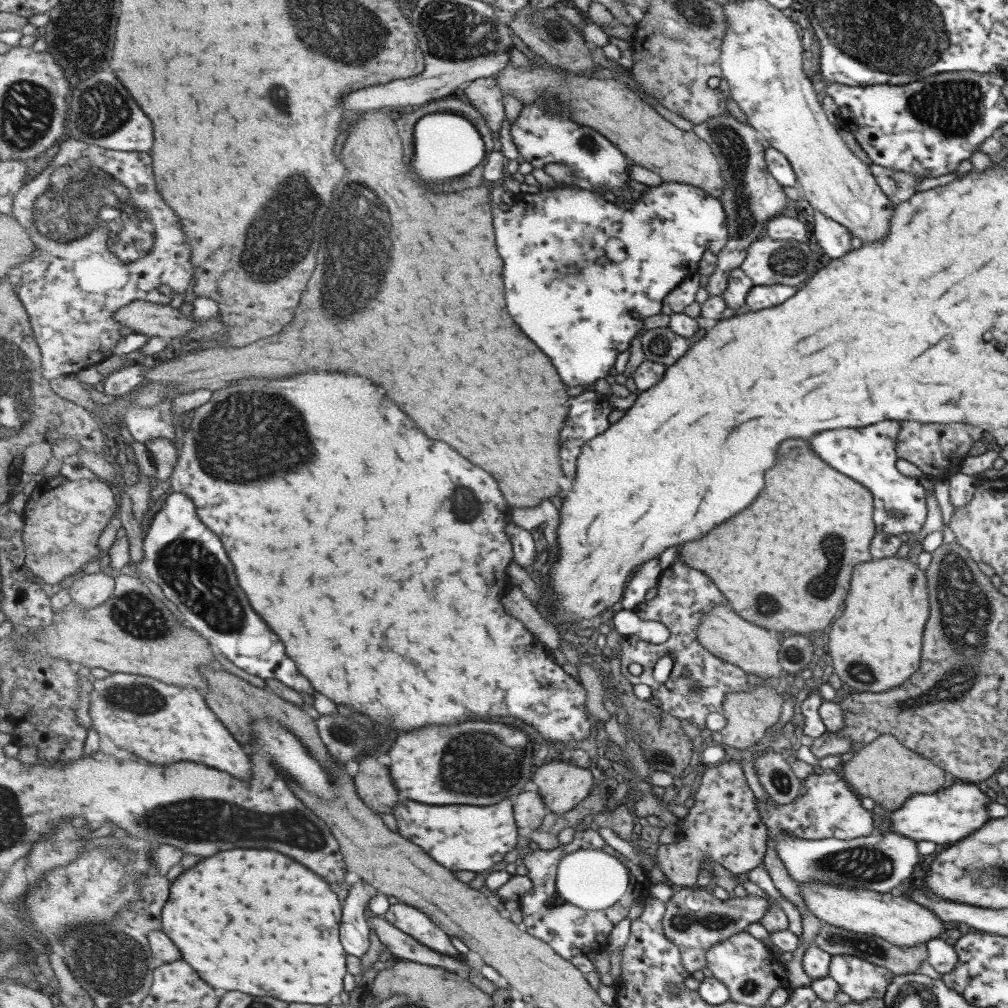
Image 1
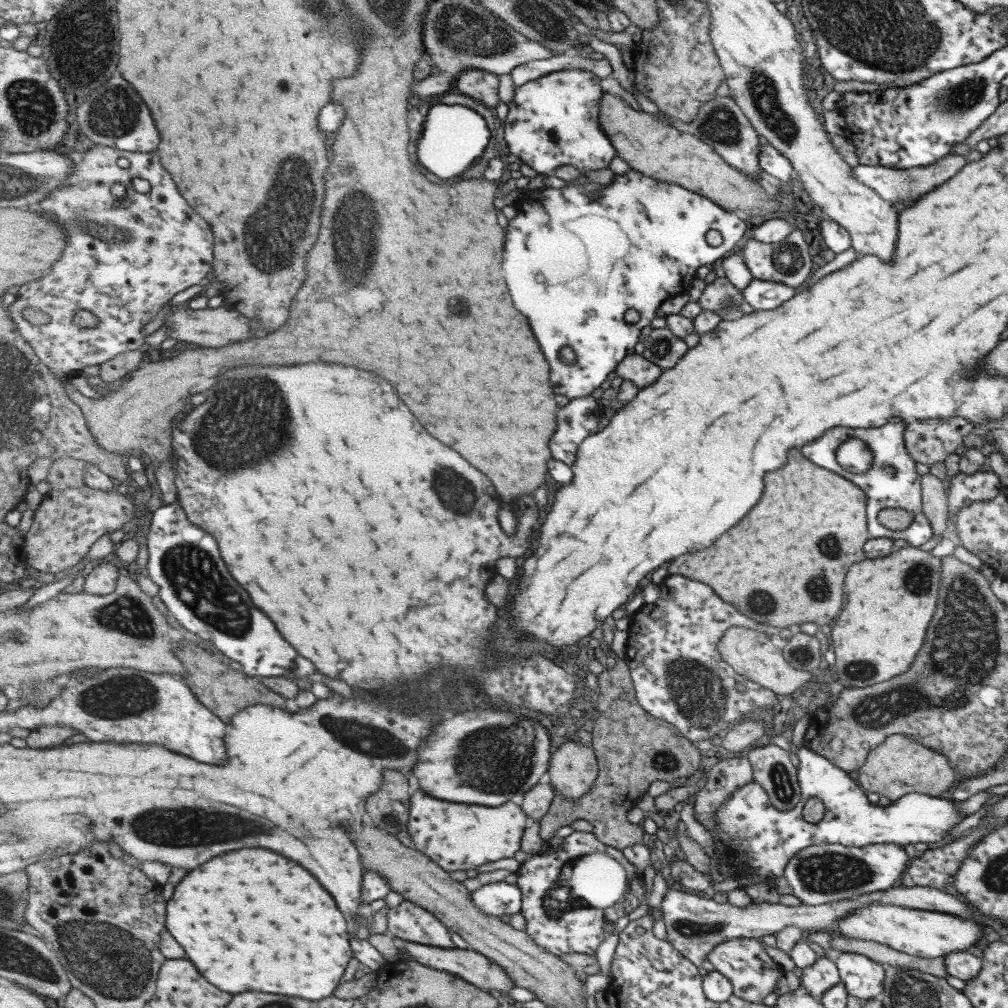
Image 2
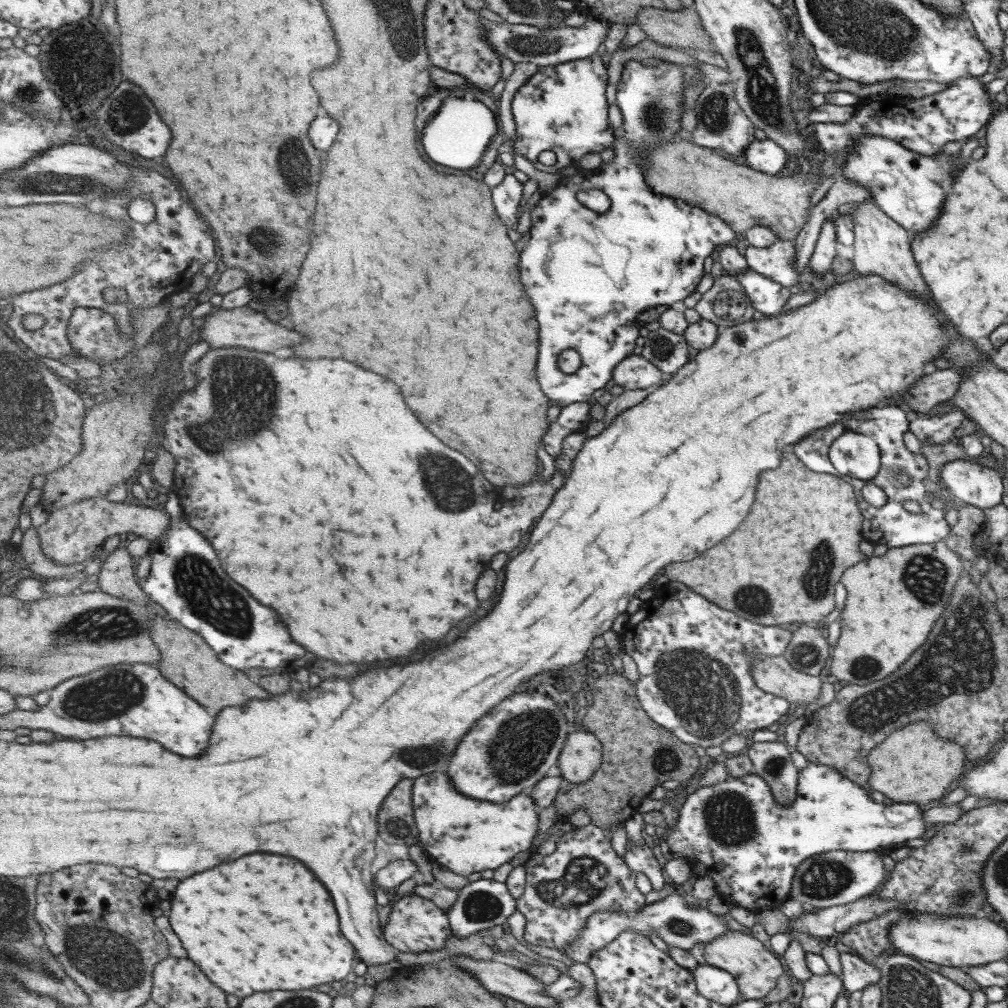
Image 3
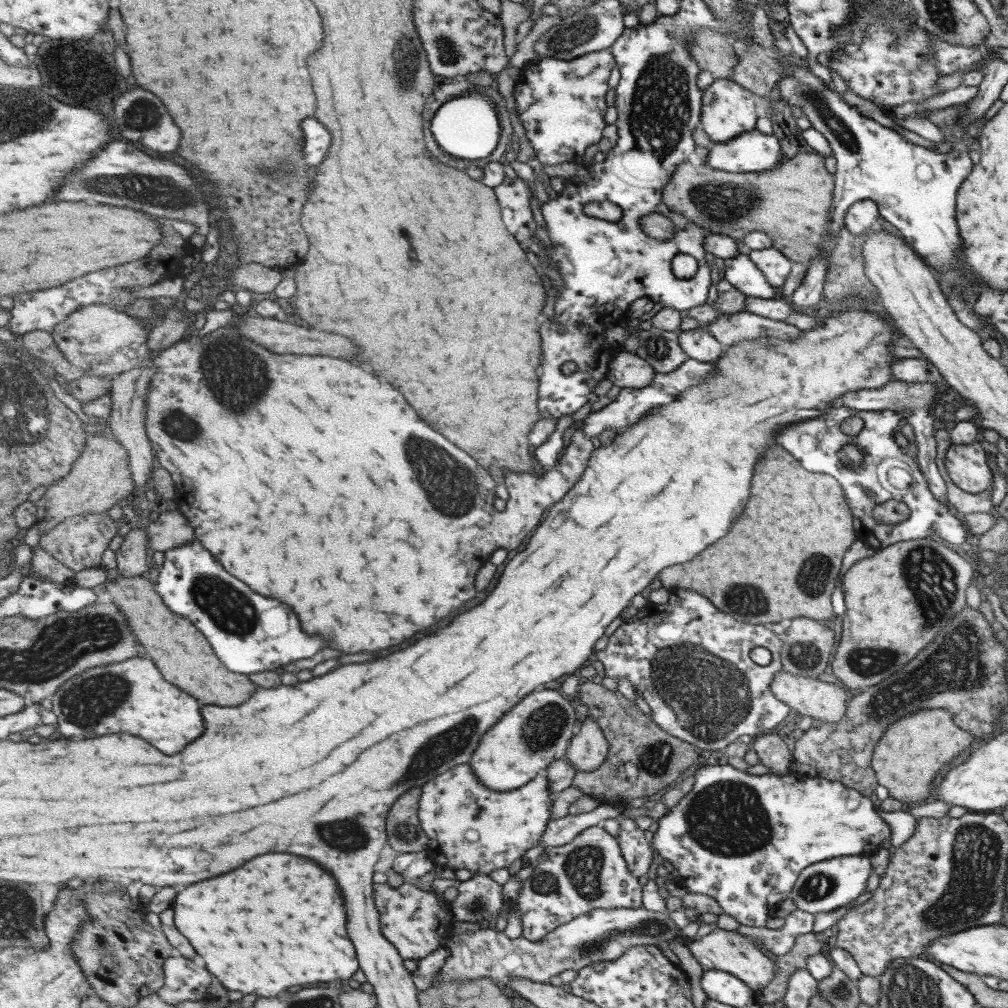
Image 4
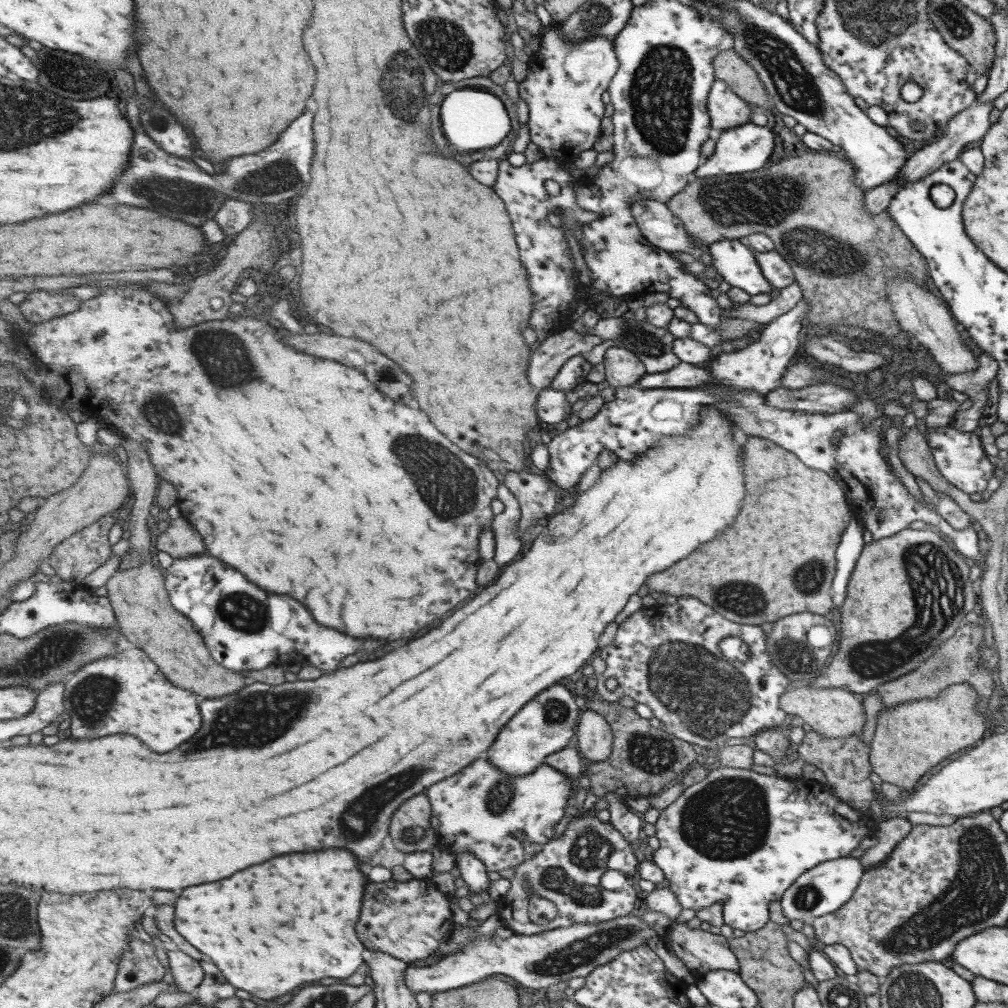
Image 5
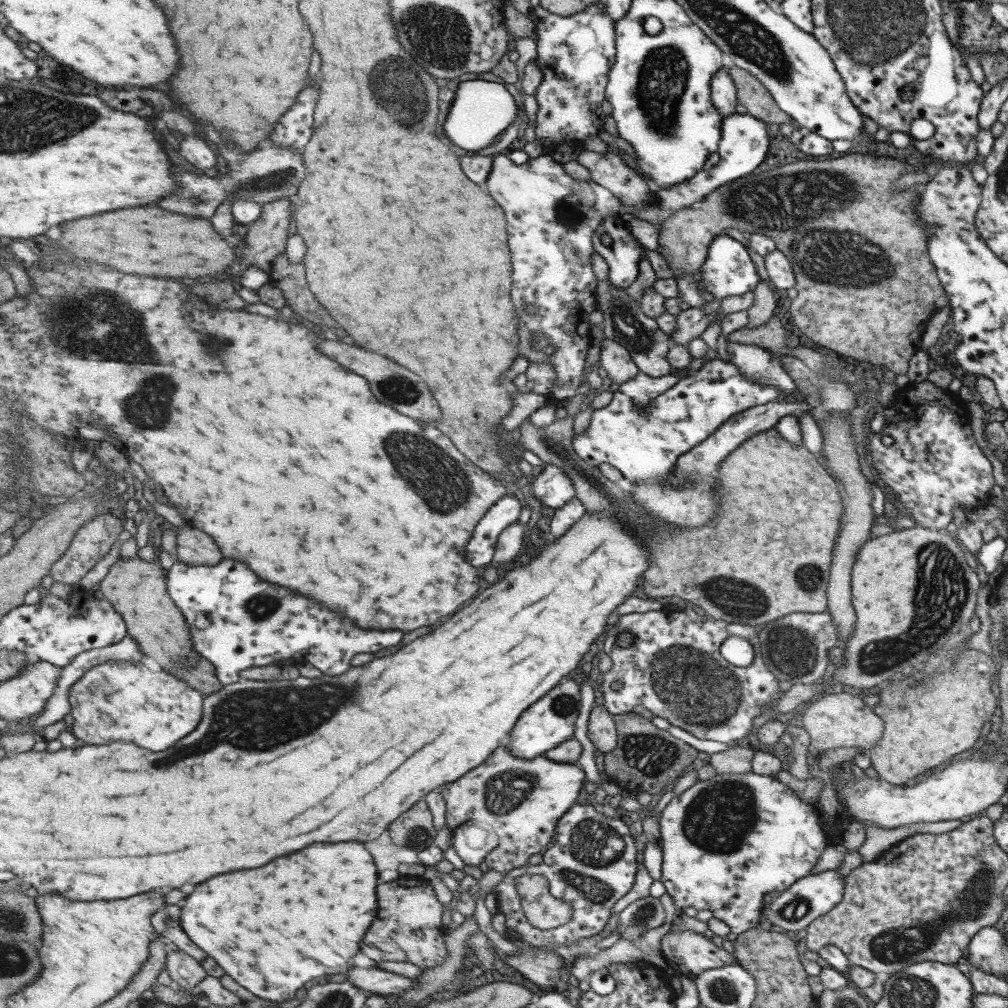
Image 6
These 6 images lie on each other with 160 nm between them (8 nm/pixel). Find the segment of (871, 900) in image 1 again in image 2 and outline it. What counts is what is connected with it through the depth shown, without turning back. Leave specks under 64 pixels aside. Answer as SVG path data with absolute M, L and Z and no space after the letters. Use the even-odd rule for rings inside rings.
M873 903L853 909L849 915L840 918L835 927L846 938L877 942L921 958L939 958L975 946L985 936L983 926L979 923L975 918L966 919L951 914Z

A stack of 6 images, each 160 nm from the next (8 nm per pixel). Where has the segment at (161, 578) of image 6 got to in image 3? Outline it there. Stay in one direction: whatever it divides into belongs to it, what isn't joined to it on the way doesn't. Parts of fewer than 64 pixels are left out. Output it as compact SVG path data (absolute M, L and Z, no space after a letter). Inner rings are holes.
M153 616L153 638L157 638L157 646L161 650L161 670L177 682L183 690L189 690L197 702L203 706L211 706L221 712L227 706L243 706L253 699L267 699L272 696L268 690L263 690L260 684L249 680L249 676L241 670L235 670L219 660L217 652L201 638L201 634L181 626L175 620Z

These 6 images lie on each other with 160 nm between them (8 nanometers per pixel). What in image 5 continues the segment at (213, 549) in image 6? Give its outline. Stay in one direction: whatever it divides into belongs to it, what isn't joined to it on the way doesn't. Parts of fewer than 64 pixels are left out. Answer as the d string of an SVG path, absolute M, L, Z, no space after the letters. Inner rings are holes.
M178 518L158 538L154 550L165 551L173 559L191 558L196 554L206 554L207 546L193 524Z

